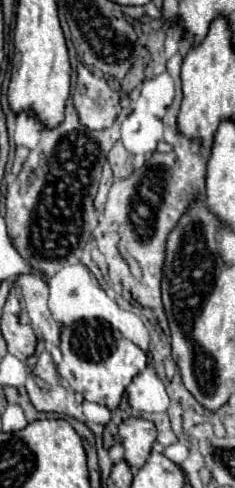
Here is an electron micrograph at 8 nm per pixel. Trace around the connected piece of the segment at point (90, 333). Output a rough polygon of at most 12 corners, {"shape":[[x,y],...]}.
{"shape":[[104,319],[62,329],[60,377],[116,409],[146,353]]}

